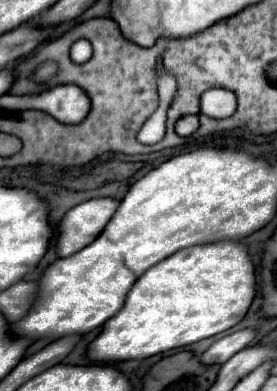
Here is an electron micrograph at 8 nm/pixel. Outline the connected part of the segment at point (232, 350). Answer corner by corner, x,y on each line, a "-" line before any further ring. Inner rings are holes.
248,327
248,329
240,329
240,331
232,333
232,335
226,335
220,341
216,341
206,353
202,353
200,361
206,363
206,365
212,365
212,363
220,363
222,365
232,355
236,355
240,349
248,347
256,339
256,333
258,333
258,329

